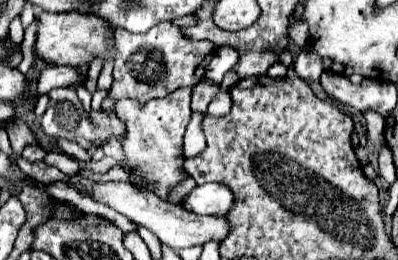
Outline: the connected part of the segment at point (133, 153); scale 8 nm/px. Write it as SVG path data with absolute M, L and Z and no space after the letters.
M192 87L178 89L162 99L152 99L146 105L138 105L138 101L122 99L116 101L116 115L124 119L126 123L126 137L122 143L124 151L124 163L132 175L132 179L144 179L154 181L154 193L166 199L166 193L172 185L176 185L186 171L182 169L184 157L182 157L182 139L186 125L190 123L192 111L190 111L190 97Z

